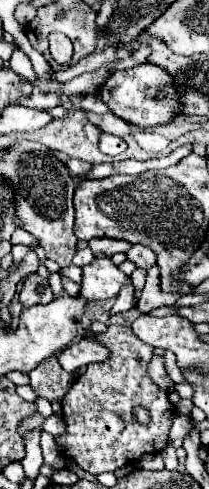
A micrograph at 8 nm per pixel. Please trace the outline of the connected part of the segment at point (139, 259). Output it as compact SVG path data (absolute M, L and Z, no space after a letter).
M140 244L132 246L132 248L126 252L126 258L128 258L130 262L134 262L136 268L142 268L142 270L148 270L148 268L154 266L154 262L156 262L156 254L154 254L150 248L140 246Z

